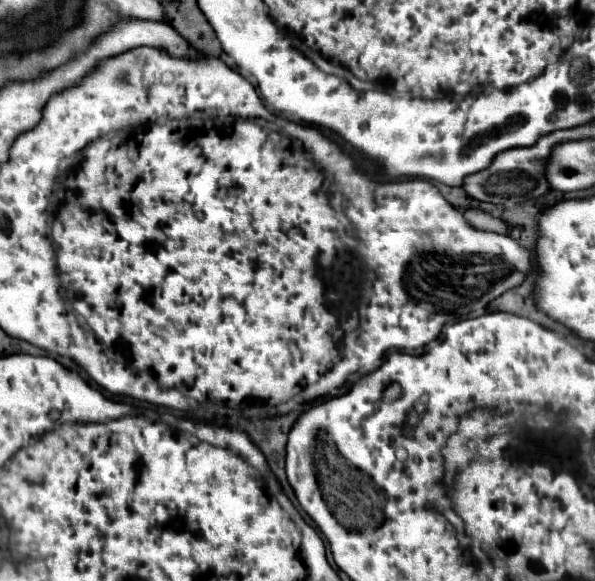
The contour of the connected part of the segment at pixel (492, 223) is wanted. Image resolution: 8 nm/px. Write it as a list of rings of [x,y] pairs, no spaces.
[[[466,208],[464,210],[464,218],[470,222],[470,226],[474,226],[476,230],[486,230],[486,232],[496,232],[496,234],[508,234],[510,232],[510,224],[504,218],[496,218],[480,208]]]

